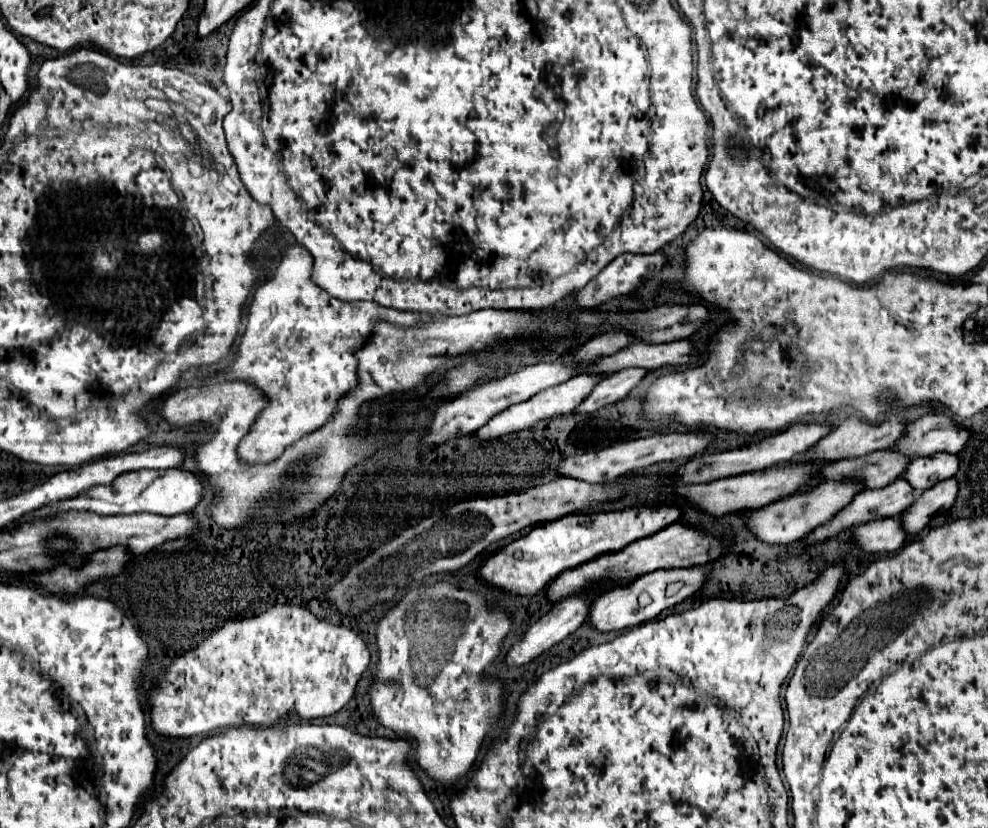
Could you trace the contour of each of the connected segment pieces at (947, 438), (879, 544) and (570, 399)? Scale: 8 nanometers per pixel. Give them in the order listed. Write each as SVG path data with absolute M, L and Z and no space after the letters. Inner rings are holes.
M929 412L907 426L905 436L895 444L895 450L915 456L929 456L935 452L959 454L969 442L971 432L953 426L953 420L943 412Z
M883 518L861 524L853 532L855 544L869 552L895 552L905 544L907 532L899 518Z
M579 374L579 376L567 380L567 382L559 384L559 386L551 386L551 388L547 388L547 390L543 390L543 392L531 396L529 400L525 400L525 402L521 402L521 404L513 404L513 406L501 410L501 412L495 414L485 426L481 426L481 428L475 432L475 436L477 436L479 440L501 438L501 436L505 436L505 434L529 430L529 428L533 428L533 426L535 426L537 422L541 422L541 420L551 420L551 418L555 418L555 416L571 414L571 412L575 412L575 408L591 394L591 390L593 390L603 378L607 378L607 376L609 376L609 374Z

